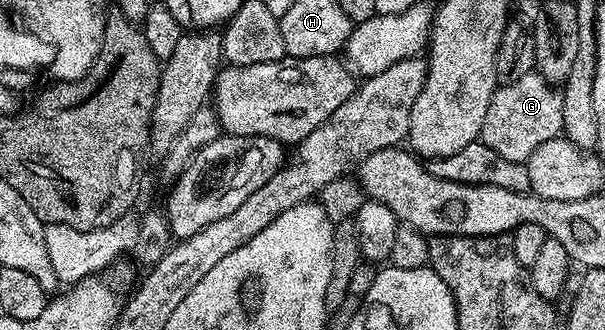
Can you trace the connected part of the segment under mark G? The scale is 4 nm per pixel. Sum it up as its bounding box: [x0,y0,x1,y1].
[481,71,563,164]

